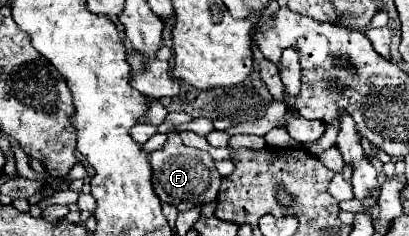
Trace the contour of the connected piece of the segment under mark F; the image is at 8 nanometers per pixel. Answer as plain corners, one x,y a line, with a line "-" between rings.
175,127
169,129
167,143
159,151
151,153
149,163
153,167
153,189
161,201
177,207
179,211
187,211
195,207
197,203
215,201
219,183
221,183
221,175
215,169
211,155
207,151
185,147

